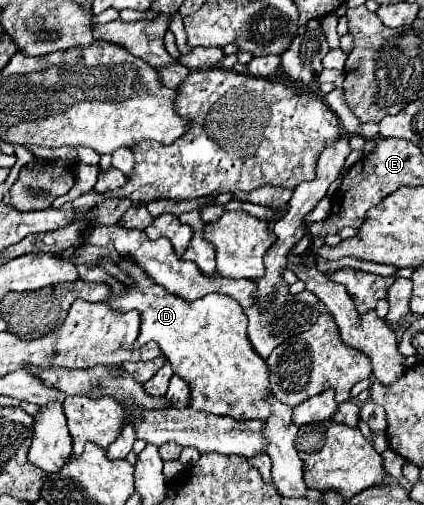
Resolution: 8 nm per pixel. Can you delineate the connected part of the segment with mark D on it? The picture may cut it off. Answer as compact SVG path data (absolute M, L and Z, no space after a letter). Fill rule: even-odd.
M79 245L73 253L73 265L99 265L99 259L111 259L131 275L133 285L123 285L125 291L115 295L109 291L107 305L117 313L137 309L141 313L141 329L135 347L143 347L155 341L161 353L169 359L173 373L183 377L191 387L191 407L195 411L207 411L213 415L227 415L233 419L267 419L269 403L265 395L269 391L267 363L255 353L247 339L247 317L243 307L223 295L209 293L197 301L185 301L183 297L167 293L163 287L153 283L141 267L135 267L131 259L109 253L105 247L83 247Z

